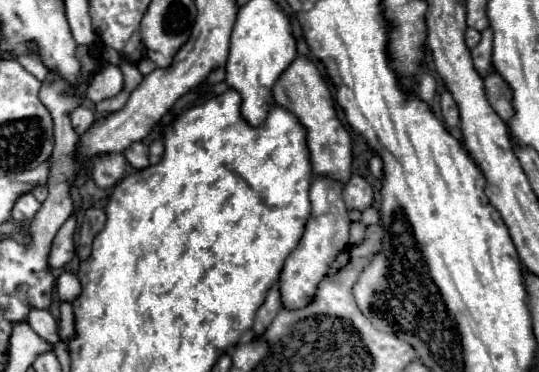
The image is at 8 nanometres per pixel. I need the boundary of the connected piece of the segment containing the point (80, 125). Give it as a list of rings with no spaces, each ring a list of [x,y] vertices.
[[[78,107],[78,109],[74,109],[74,113],[70,115],[72,117],[72,127],[74,127],[74,131],[78,133],[78,135],[82,135],[92,123],[94,123],[94,113],[90,111],[90,109],[86,109],[86,107]]]

